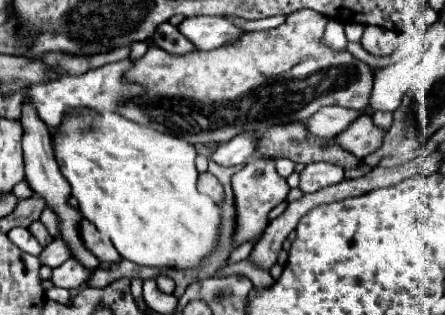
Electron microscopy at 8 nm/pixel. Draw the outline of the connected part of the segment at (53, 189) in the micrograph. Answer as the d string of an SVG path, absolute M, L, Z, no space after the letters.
M28 98L24 100L24 114L20 116L20 124L22 124L22 128L24 128L22 148L24 148L24 162L26 162L26 180L28 180L30 188L32 188L36 194L40 194L40 196L46 200L46 204L58 214L58 218L60 218L60 228L62 228L62 236L60 236L60 238L70 246L72 256L78 258L80 264L84 264L84 266L90 268L90 270L98 268L98 264L100 264L98 258L96 258L94 254L90 254L90 252L84 248L84 244L80 242L80 238L78 238L78 222L82 220L82 216L80 216L78 210L74 210L74 208L70 208L70 206L66 204L66 200L68 200L68 196L70 196L70 184L64 180L64 176L62 176L62 172L60 172L60 168L58 168L58 164L56 164L54 152L52 152L52 138L48 136L50 128L40 120L40 116L36 116L36 108L32 108L32 100L28 100Z

